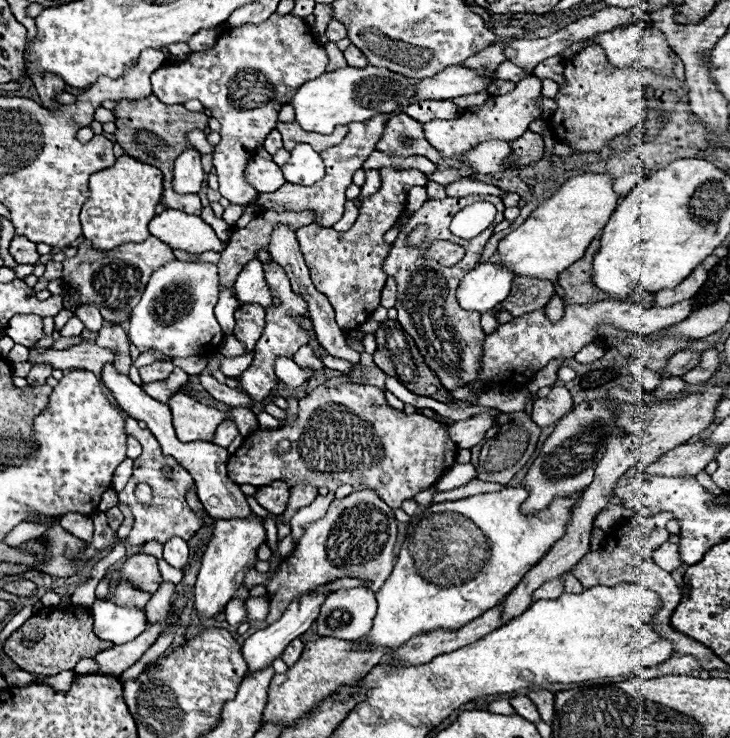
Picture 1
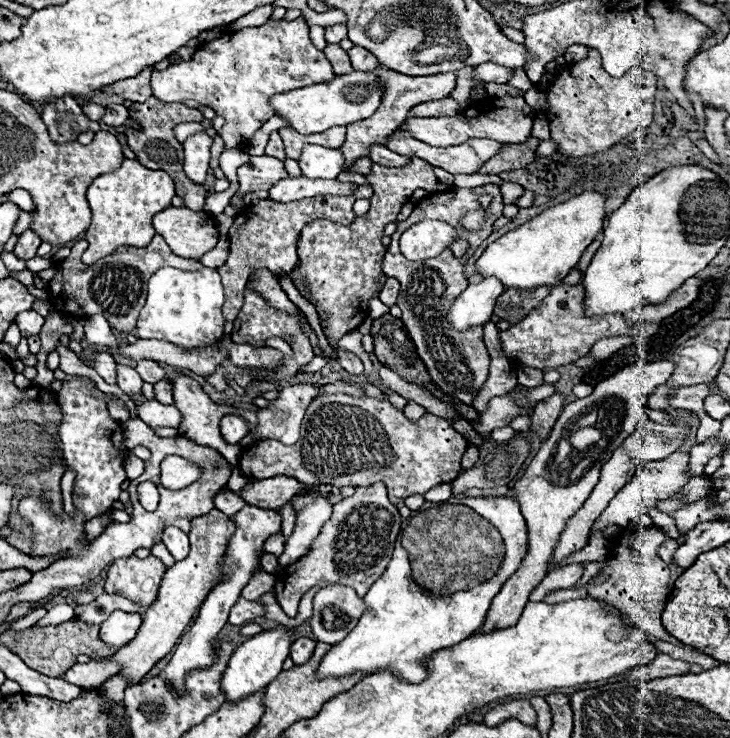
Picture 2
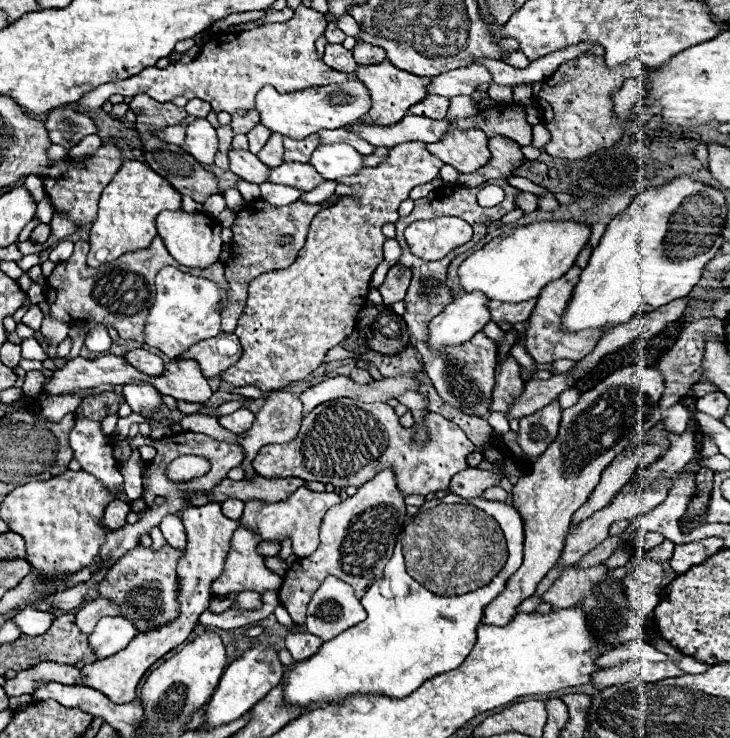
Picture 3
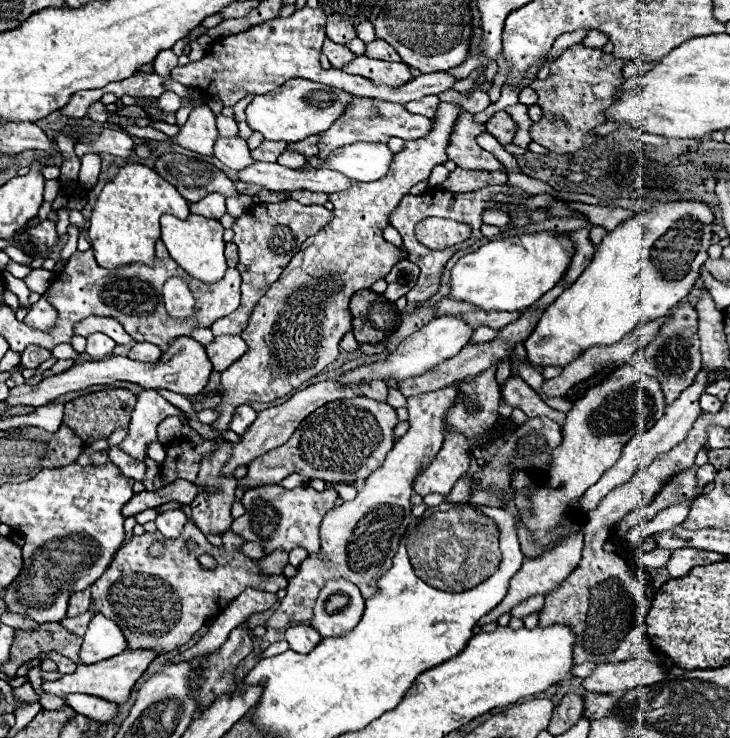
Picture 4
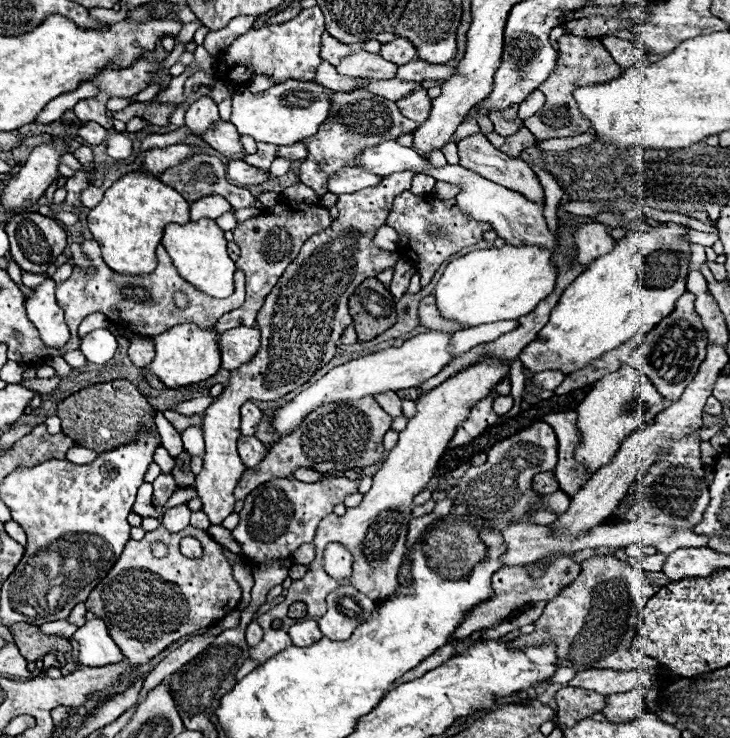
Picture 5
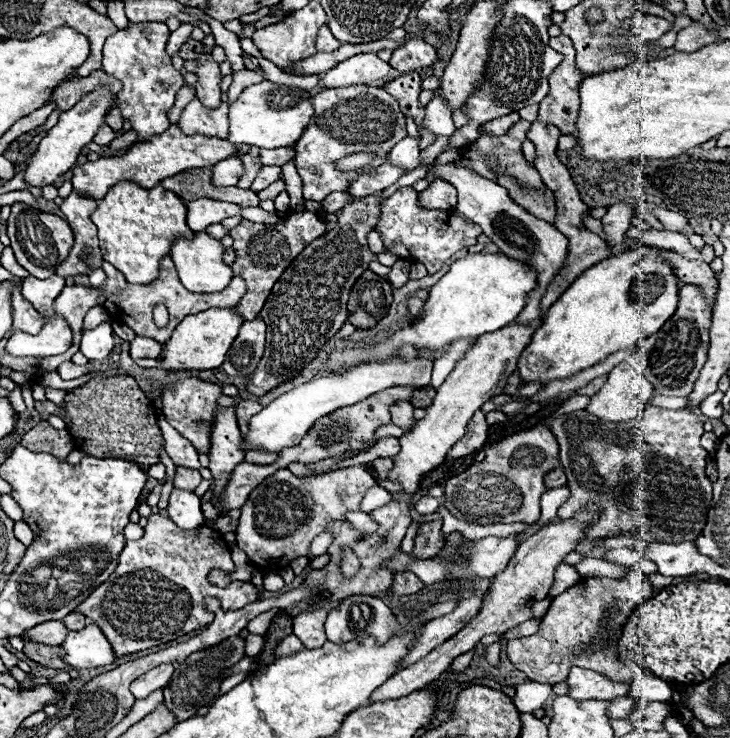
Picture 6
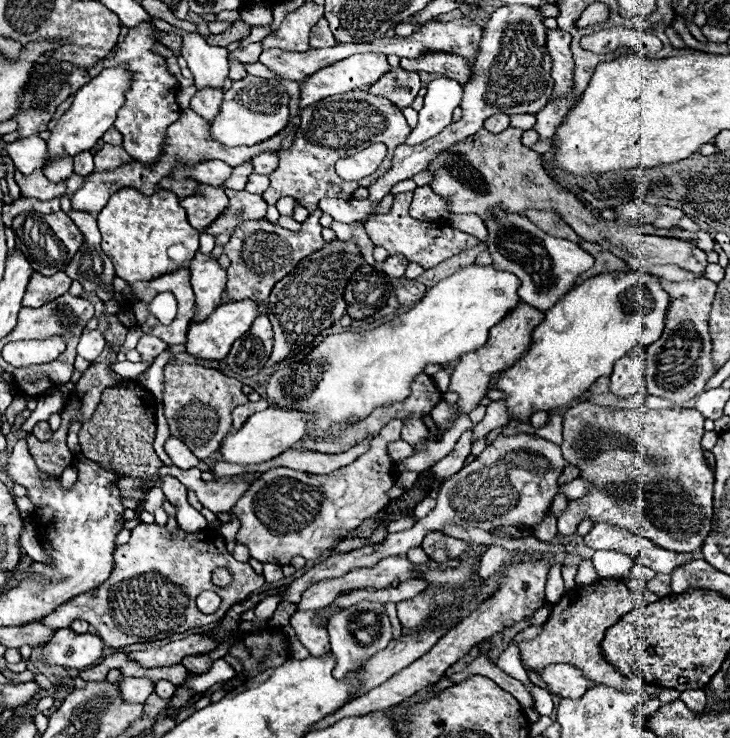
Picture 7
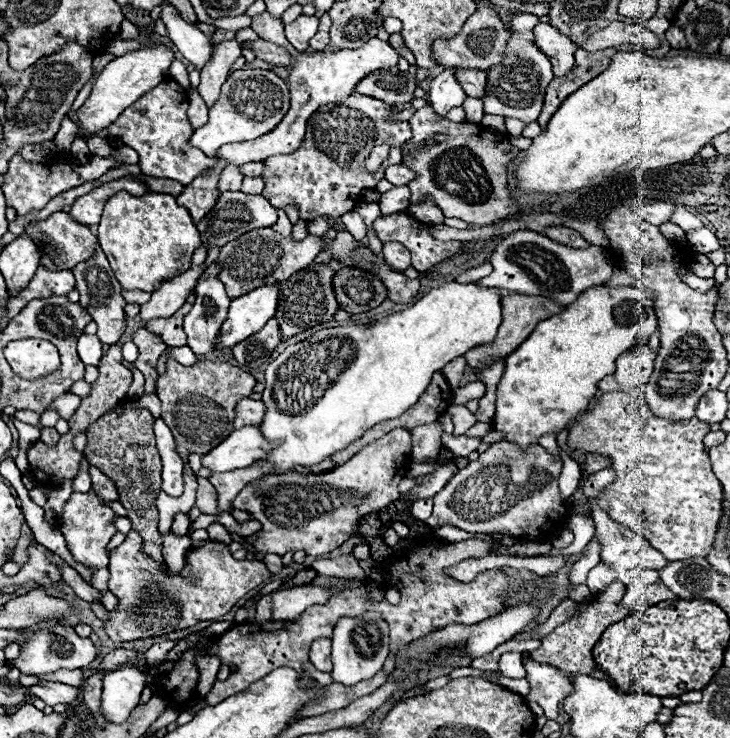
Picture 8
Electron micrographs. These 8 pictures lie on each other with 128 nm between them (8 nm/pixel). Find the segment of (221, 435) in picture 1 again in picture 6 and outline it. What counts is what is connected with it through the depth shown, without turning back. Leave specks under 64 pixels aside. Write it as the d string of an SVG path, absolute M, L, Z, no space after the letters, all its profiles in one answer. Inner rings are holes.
M242 400L238 406L236 406L236 420L238 420L238 428L240 432L248 432L248 420L260 412L260 404L258 402L252 402L252 400Z

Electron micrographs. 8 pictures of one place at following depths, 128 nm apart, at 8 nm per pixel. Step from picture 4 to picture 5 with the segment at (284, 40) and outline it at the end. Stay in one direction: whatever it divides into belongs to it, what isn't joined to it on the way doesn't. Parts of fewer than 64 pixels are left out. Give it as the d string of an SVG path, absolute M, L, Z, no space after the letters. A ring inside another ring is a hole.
M318 6L300 10L300 14L284 24L262 26L258 30L248 30L238 36L218 58L216 70L218 78L226 84L242 84L252 80L256 74L270 74L274 82L284 82L288 78L312 80L322 59L320 57L321 36L324 34L324 16ZM370 80L368 86L364 86L370 92L376 92L388 100L400 100L400 96L406 96L408 92L412 92L414 88L422 86L422 82L406 82L406 80Z

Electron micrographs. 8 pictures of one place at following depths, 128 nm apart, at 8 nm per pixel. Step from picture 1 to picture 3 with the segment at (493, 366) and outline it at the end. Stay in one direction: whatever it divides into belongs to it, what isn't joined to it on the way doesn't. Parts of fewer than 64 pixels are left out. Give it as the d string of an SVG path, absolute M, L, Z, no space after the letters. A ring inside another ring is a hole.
M572 266L560 280L554 280L552 284L544 286L540 296L538 296L538 304L536 304L534 314L530 316L530 328L526 332L526 348L528 348L530 356L534 358L534 362L538 362L538 364L556 362L556 360L562 360L562 358L582 360L588 352L592 352L592 348L596 346L600 336L604 336L604 332L608 332L608 328L576 332L572 336L566 336L566 332L560 332L560 316L562 316L562 312L564 312L564 308L570 300L570 292L578 282L580 272L582 272L580 266Z

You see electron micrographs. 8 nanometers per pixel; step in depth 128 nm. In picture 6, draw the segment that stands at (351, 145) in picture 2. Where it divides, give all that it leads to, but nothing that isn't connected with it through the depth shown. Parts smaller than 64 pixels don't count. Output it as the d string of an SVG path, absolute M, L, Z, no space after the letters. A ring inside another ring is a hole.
M358 54L328 70L320 80L320 90L326 88L346 88L354 84L370 84L372 80L382 80L388 76L392 66L380 60L376 54Z

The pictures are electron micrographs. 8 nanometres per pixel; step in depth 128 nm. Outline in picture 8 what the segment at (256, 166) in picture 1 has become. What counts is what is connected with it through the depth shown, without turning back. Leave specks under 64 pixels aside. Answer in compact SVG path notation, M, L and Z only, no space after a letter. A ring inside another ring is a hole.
M236 40L218 42L212 44L212 48L212 58L202 68L202 82L198 84L198 92L204 96L204 102L208 106L216 102L216 96L220 96L220 88L228 78L230 68L242 56L242 48Z

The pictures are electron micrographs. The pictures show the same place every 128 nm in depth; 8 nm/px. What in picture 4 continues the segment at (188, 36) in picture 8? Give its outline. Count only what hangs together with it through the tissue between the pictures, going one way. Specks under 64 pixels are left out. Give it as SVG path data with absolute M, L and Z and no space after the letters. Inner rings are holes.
M202 104L190 112L188 122L180 128L180 132L178 132L178 136L174 136L174 140L188 150L200 152L204 156L212 156L216 134L218 134L216 116L210 110L210 106Z

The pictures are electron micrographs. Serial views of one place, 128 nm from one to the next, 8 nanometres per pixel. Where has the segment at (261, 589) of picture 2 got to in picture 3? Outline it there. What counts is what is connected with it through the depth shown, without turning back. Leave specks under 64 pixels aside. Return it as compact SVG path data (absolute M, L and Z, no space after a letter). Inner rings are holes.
M250 590L238 592L232 608L234 610L258 610L258 608L262 608L262 596L258 592L250 592Z

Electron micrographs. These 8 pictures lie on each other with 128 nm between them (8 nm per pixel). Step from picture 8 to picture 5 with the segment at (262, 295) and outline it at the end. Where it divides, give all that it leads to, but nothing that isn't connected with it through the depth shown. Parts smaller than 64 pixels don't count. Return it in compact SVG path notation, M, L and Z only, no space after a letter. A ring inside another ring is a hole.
M178 324L156 338L152 336L156 356L142 370L144 374L152 372L158 376L168 388L182 388L186 384L202 382L220 370L220 336L222 334L216 330L216 326L200 328L198 324Z

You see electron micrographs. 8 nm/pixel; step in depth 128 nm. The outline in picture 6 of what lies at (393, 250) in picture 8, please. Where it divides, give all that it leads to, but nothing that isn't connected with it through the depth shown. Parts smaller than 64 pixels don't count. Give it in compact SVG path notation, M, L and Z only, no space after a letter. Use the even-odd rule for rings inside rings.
M398 260L392 268L390 268L390 274L388 274L388 282L394 286L394 288L400 288L408 282L408 270L410 270L410 262L408 260Z

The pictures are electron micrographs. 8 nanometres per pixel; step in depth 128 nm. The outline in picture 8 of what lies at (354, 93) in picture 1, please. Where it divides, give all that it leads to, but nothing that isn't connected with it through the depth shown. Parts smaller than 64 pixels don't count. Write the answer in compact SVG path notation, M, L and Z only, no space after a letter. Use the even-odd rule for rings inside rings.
M246 68L234 70L222 86L220 98L210 106L210 118L204 126L196 128L188 144L200 148L208 158L216 158L216 150L224 144L246 142L276 128L290 108L288 84L272 70Z

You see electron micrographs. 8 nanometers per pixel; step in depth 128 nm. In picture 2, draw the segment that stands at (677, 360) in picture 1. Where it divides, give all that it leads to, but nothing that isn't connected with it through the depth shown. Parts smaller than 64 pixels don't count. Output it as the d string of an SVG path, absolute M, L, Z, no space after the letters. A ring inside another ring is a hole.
M670 360L622 368L620 372L596 384L590 396L564 406L550 438L540 446L524 476L508 492L520 504L522 516L526 520L528 552L520 568L506 580L502 590L492 600L486 620L478 632L508 628L520 618L530 592L548 574L556 542L568 518L574 516L574 512L580 510L580 506L588 500L592 488L600 480L600 468L612 456L612 452L620 448L620 444L624 444L632 432L636 432L640 422L650 420L646 414L648 398L660 384L668 380L672 368L674 364Z

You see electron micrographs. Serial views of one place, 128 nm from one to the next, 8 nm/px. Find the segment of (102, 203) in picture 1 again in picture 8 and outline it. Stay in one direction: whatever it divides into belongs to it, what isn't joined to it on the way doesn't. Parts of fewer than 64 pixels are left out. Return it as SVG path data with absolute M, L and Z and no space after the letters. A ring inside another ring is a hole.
M128 192L114 194L104 206L104 214L98 224L98 240L100 248L110 260L110 266L120 286L124 290L144 290L144 292L154 292L162 282L168 282L174 276L186 272L190 268L190 258L194 250L200 246L200 234L192 222L192 216L188 216L188 210L184 206L178 206L174 202L174 196L170 194L152 194L152 192L140 198Z

